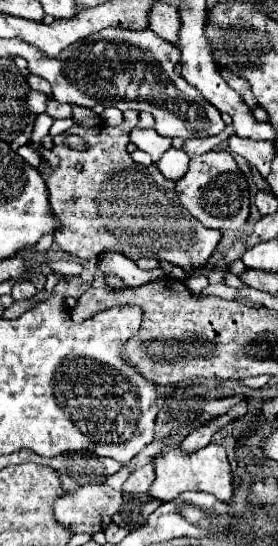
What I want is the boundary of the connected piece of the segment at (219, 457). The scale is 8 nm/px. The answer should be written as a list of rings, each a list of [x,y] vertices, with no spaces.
[[[209,443],[207,447],[183,455],[179,449],[173,449],[161,457],[155,459],[155,483],[149,489],[151,497],[157,497],[161,501],[171,501],[183,491],[205,491],[215,495],[219,501],[229,501],[233,497],[233,475],[231,475],[231,465],[227,459],[227,453],[221,445]]]

